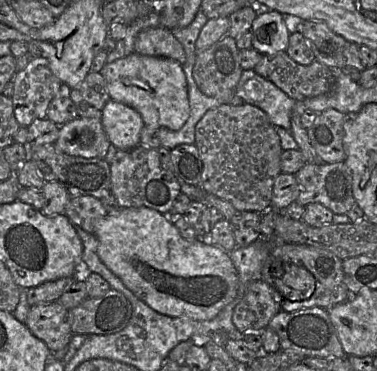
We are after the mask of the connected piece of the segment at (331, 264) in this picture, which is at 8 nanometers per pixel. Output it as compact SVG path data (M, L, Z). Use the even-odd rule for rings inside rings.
M282 243L273 247L268 259L271 260L271 265L272 263L293 263L303 266L315 278L315 291L310 298L297 302L278 300L280 311L290 313L314 307L328 309L349 299L349 291L344 280L343 260L327 250L309 245Z

